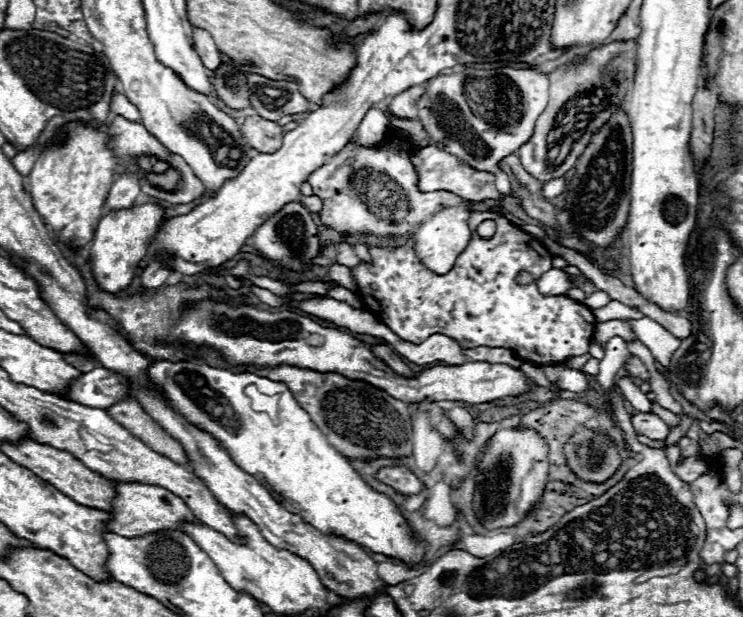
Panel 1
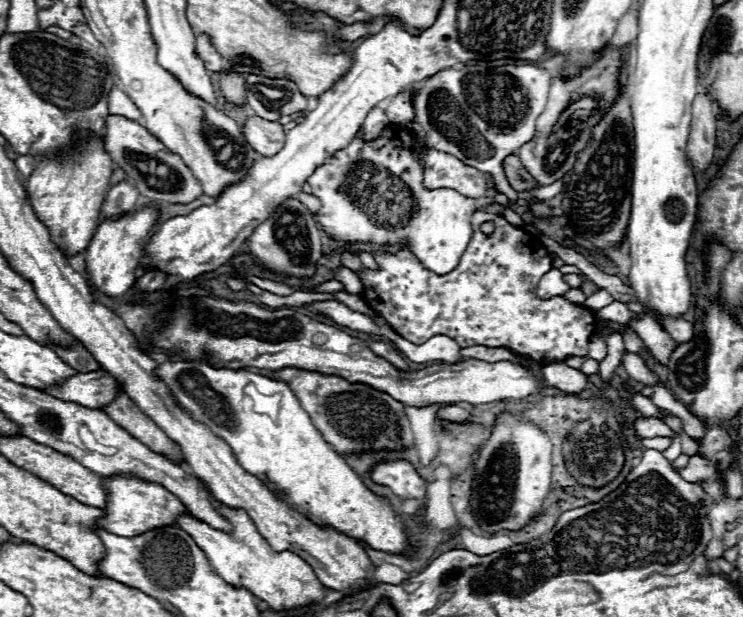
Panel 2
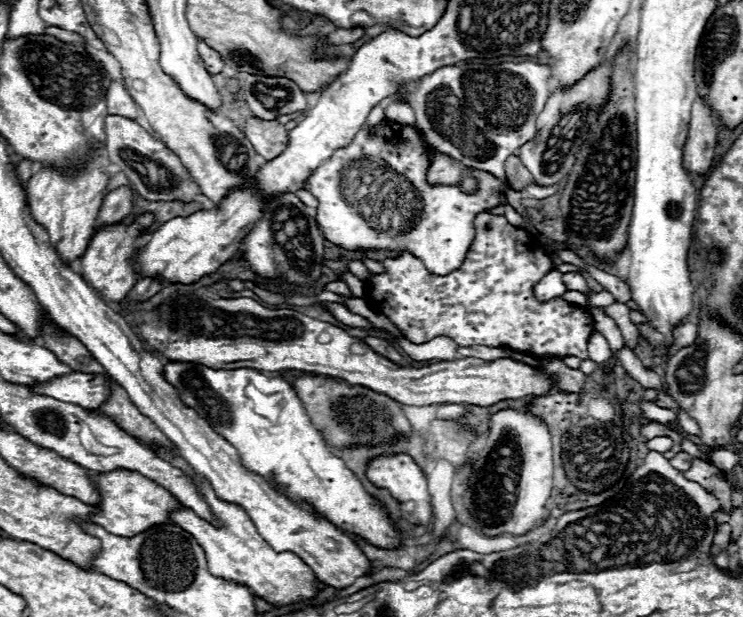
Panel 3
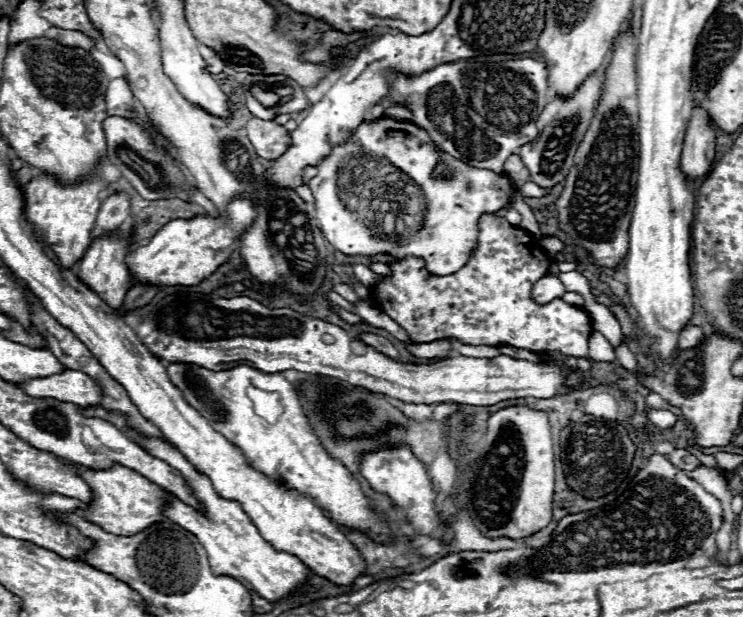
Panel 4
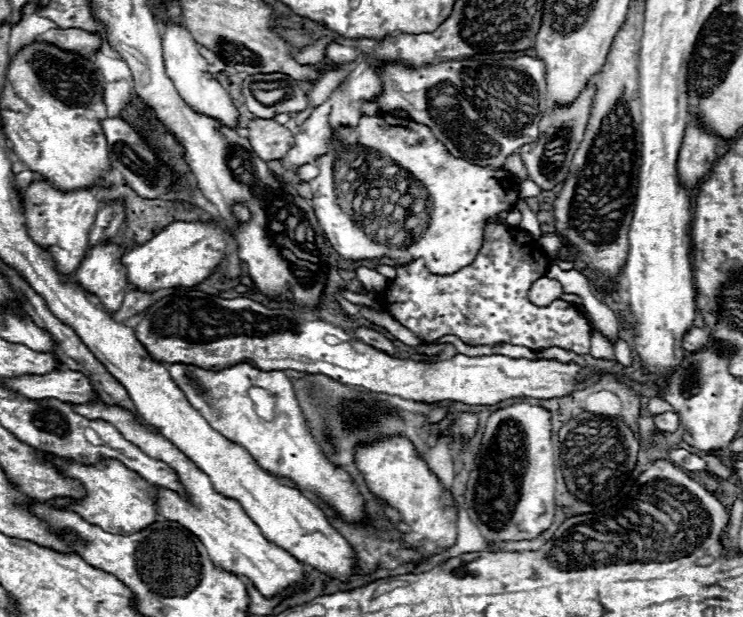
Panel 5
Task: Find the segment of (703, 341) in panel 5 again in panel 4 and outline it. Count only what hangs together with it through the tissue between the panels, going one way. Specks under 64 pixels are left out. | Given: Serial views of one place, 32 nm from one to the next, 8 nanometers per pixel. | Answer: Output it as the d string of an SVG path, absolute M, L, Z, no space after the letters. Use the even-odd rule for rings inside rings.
M688 324L680 330L680 338L678 338L678 346L684 350L684 348L692 348L698 344L698 340L702 338L702 328L694 326L694 324Z

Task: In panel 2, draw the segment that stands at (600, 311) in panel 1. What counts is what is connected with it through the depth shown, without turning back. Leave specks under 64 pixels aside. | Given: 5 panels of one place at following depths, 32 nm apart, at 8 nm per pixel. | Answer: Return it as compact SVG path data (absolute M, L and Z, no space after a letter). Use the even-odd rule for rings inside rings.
M614 300L612 304L600 308L600 310L596 312L596 316L602 318L602 320L614 320L614 322L620 322L620 324L628 324L628 320L632 320L634 316L642 316L642 314L636 314L636 312L632 312L626 304Z

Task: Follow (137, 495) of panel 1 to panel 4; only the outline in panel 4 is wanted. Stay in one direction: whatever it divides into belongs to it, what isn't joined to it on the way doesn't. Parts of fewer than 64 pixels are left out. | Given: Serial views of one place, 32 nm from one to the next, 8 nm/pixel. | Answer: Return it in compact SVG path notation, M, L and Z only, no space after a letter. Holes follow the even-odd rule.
M114 466L110 470L88 470L82 468L82 478L94 492L94 500L88 504L84 518L92 524L102 526L110 534L138 534L138 530L146 530L154 522L162 522L164 506L166 506L166 490L156 486L154 482L146 480L134 470L124 466Z

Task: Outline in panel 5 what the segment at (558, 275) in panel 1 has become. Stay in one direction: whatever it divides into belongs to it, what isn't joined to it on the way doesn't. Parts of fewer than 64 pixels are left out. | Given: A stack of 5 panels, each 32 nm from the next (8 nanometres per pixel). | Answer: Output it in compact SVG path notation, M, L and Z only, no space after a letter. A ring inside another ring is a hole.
M542 276L538 282L532 284L530 292L528 292L528 298L530 302L534 302L536 306L548 306L550 302L554 302L556 298L560 298L564 294L562 290L562 284L554 278L546 278Z

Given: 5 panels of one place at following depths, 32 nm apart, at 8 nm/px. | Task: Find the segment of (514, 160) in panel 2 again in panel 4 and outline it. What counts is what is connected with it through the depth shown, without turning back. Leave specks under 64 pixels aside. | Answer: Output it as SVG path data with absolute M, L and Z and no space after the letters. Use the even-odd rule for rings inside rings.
M510 156L508 160L506 160L506 174L508 174L508 178L514 182L514 186L516 188L520 188L524 182L530 182L530 174L528 174L528 170L526 170L526 166L522 164L522 160L520 160L520 156Z

